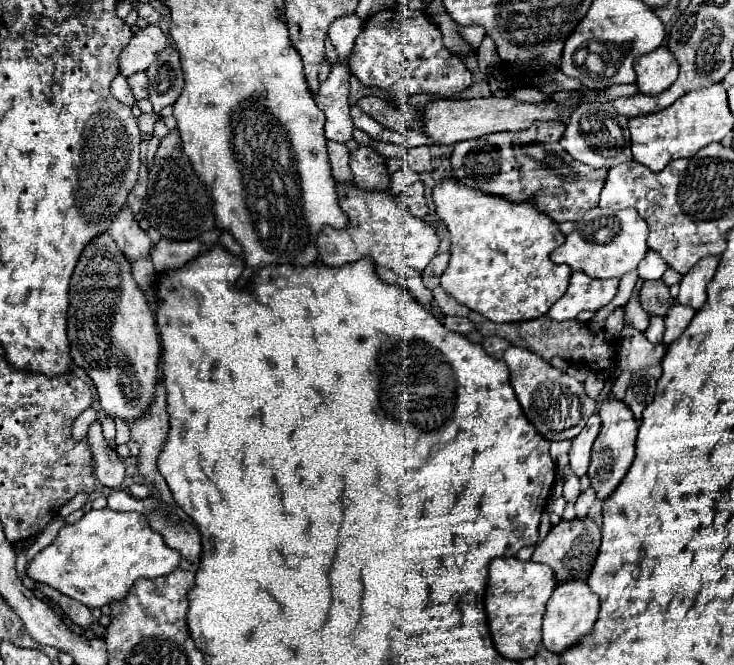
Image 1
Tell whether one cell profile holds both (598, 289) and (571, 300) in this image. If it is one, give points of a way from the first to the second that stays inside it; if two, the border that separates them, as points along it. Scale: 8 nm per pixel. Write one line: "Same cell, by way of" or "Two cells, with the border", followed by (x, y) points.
Same cell, by way of (584, 297), (570, 302)

